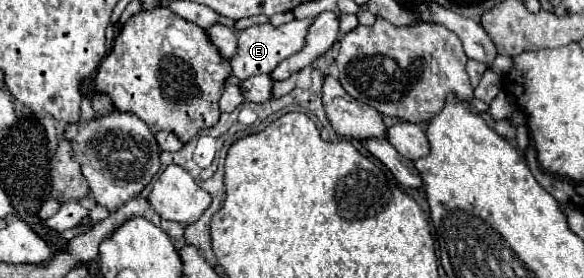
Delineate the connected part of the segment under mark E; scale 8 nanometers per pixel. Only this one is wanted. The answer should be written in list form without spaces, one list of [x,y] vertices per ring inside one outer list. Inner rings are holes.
[[[304,18],[304,20],[292,20],[278,28],[274,28],[272,24],[262,24],[262,26],[240,30],[238,32],[238,52],[230,58],[232,74],[238,76],[240,80],[252,78],[256,74],[270,74],[276,68],[276,64],[280,64],[282,60],[286,60],[288,56],[304,48],[304,40],[308,36],[310,26],[312,26],[312,18]]]

